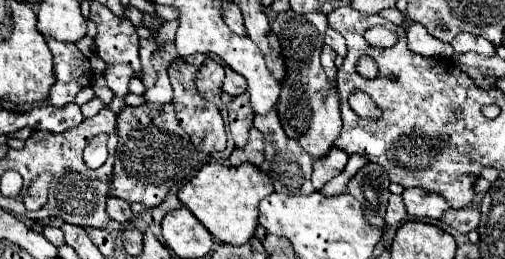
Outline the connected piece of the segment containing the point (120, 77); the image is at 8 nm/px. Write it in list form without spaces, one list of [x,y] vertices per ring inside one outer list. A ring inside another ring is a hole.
[[[121,63],[108,65],[106,72],[104,72],[104,80],[118,100],[122,100],[126,96],[128,84],[132,78],[142,78],[142,72],[134,72],[132,68],[128,68],[128,72],[125,72],[125,65]],[[122,69],[124,72],[121,72]]]

